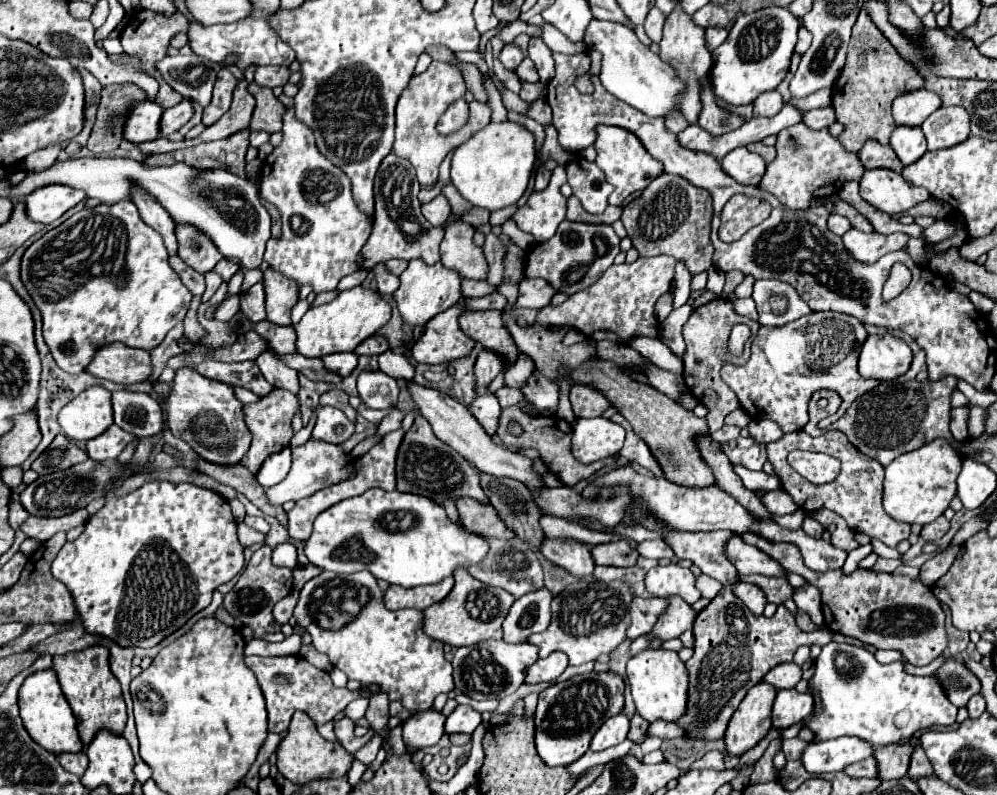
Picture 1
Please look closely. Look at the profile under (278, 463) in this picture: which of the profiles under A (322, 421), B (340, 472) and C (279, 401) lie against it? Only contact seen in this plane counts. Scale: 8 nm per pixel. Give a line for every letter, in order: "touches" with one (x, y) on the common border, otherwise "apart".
A: apart
B: touches (286, 473)
C: touches (269, 456)

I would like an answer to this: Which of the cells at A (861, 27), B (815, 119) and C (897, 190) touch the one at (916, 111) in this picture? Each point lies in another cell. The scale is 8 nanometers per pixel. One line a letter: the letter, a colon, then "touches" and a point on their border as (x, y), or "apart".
A: touches (896, 97)
B: apart
C: apart

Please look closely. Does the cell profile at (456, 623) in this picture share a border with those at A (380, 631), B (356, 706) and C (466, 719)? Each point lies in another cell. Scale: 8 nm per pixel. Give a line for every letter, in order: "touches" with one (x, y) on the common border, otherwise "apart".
A: touches (428, 634)
B: apart
C: apart

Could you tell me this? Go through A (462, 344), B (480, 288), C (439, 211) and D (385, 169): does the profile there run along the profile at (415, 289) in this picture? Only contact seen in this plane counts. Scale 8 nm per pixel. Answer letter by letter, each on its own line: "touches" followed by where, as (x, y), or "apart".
A: touches (439, 312)
B: touches (461, 287)
C: apart
D: touches (424, 261)

